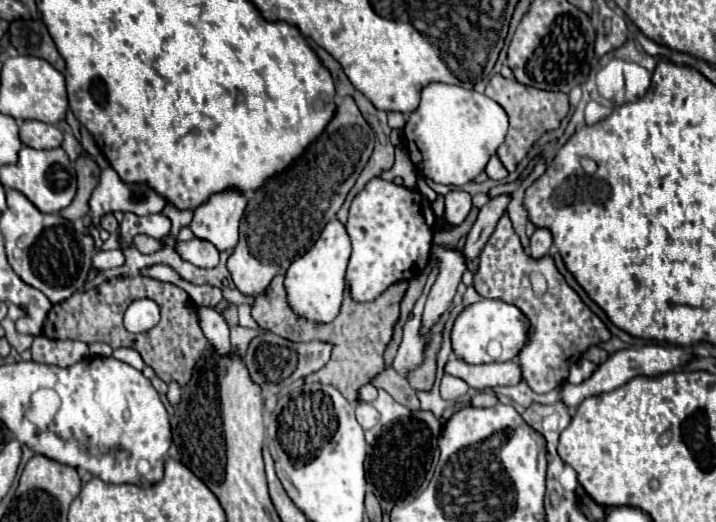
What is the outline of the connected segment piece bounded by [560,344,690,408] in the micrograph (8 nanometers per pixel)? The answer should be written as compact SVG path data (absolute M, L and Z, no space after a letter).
M648 344L648 346L642 346L642 348L618 350L618 352L610 354L602 364L598 364L598 368L594 370L594 374L588 380L584 380L582 384L576 384L576 386L574 384L562 384L562 388L560 388L560 400L568 408L576 408L584 398L616 390L618 386L626 384L634 376L664 374L664 372L670 372L672 368L682 368L688 360L690 360L690 354L684 348L680 348L680 346L656 346L656 344Z

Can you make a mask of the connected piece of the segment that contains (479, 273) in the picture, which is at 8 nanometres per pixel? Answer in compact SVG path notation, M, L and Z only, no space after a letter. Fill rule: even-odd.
M508 216L500 218L488 244L478 256L478 266L474 270L474 288L482 298L496 298L514 304L530 320L526 344L522 346L518 360L524 382L538 394L558 388L568 378L570 364L574 364L588 346L602 344L610 338L604 322L566 284L552 256L532 258L524 252L520 236L514 232ZM532 272L540 272L546 278L548 288L542 296L536 296L532 290Z

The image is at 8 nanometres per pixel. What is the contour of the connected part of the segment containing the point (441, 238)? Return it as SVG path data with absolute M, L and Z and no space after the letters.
M472 208L470 214L468 214L468 218L466 218L460 226L456 226L456 228L450 230L450 232L436 232L436 234L434 234L434 242L436 242L436 244L444 244L444 246L458 246L458 244L462 244L462 240L466 238L466 234L468 234L470 228L472 228L476 216L478 216L478 208Z

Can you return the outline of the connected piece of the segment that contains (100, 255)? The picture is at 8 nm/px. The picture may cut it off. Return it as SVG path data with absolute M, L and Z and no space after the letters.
M100 250L92 256L92 266L96 270L106 270L106 268L116 268L124 262L122 250Z

